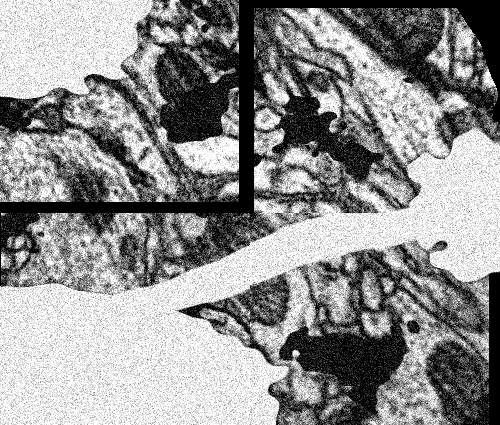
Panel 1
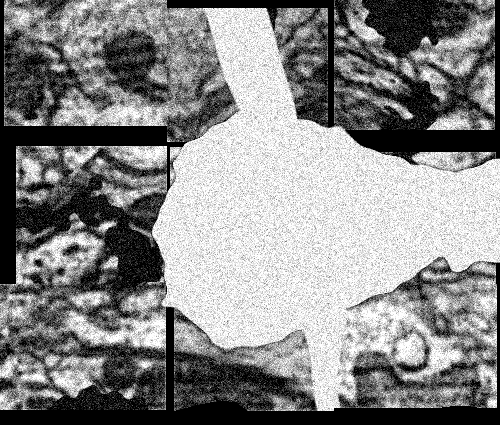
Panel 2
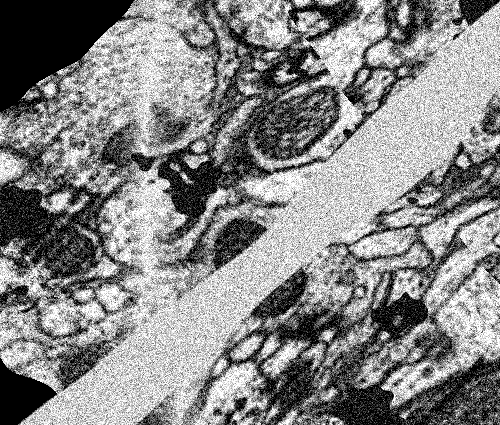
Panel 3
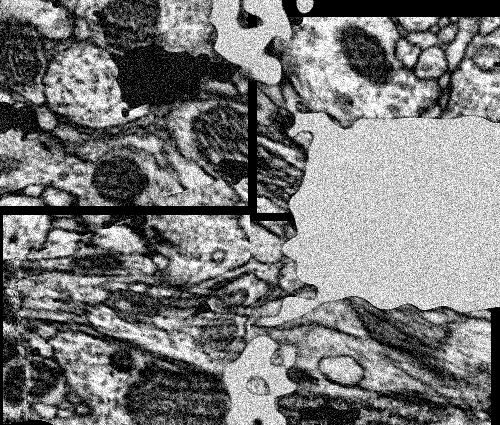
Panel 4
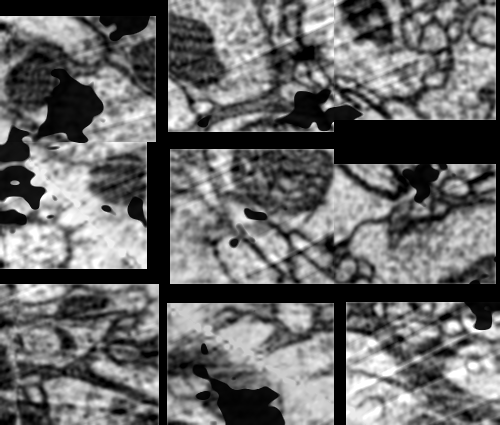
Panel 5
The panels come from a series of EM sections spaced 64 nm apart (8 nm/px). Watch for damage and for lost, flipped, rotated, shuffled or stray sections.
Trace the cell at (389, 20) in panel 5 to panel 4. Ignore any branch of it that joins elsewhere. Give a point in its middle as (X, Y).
(333, 44)

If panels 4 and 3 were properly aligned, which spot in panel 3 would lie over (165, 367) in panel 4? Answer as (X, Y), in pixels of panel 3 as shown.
(427, 407)

